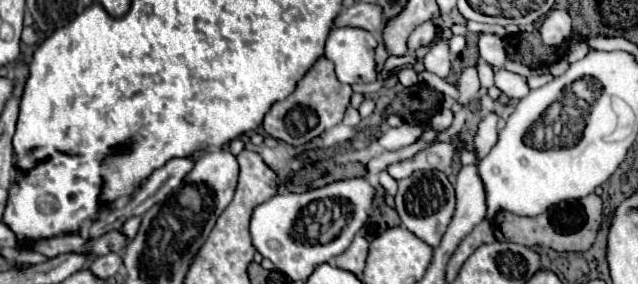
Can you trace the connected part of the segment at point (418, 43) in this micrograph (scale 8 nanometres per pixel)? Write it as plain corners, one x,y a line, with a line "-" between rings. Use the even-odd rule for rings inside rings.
423,23
419,25
407,39
407,53
409,55
415,55
415,51
423,45
427,45
435,35
435,25
433,23

